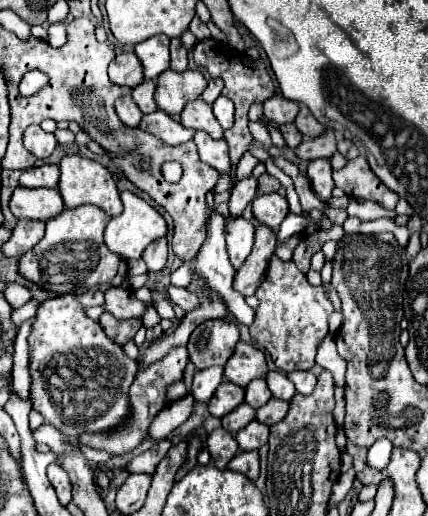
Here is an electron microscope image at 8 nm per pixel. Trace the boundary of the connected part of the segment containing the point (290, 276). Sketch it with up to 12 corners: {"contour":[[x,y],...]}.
{"contour":[[272,256],[250,336],[280,370],[310,370],[334,312]]}

